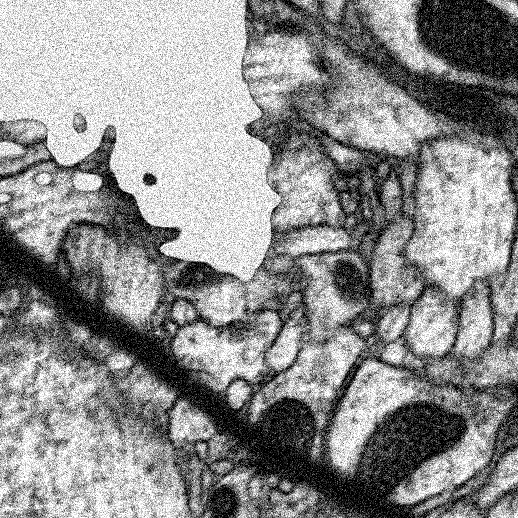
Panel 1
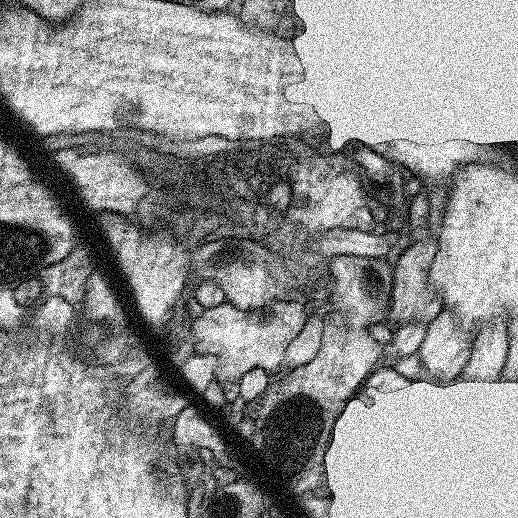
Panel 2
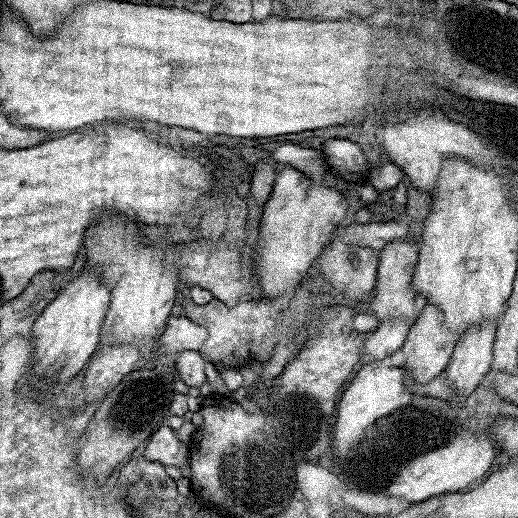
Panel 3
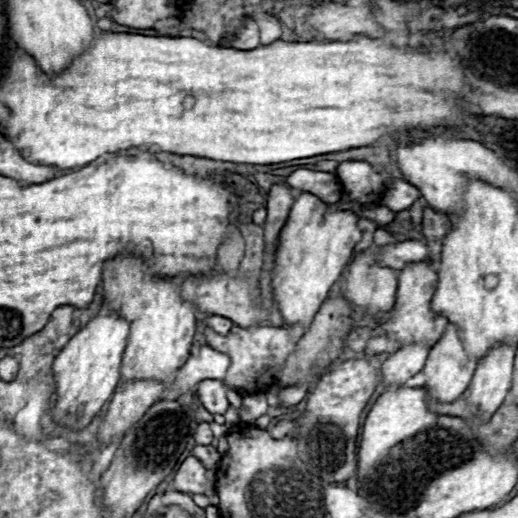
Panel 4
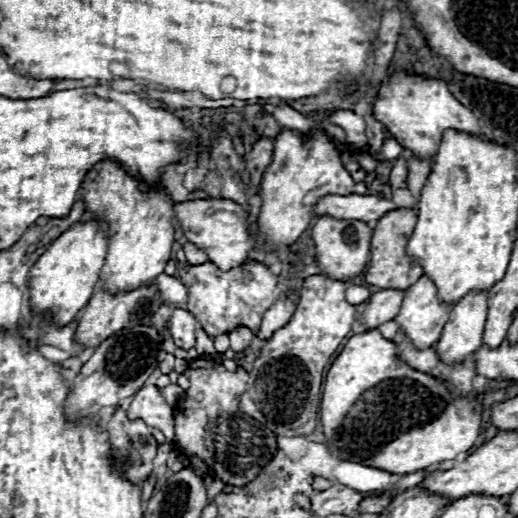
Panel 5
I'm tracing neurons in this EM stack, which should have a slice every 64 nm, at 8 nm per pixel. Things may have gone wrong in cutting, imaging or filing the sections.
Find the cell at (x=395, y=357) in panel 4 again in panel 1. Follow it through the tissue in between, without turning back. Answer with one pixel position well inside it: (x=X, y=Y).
(x=394, y=324)

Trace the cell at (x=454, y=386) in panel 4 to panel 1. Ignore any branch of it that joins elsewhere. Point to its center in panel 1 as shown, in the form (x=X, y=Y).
(x=434, y=325)

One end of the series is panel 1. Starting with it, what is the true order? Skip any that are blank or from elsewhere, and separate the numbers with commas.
1, 2, 5, 3, 4

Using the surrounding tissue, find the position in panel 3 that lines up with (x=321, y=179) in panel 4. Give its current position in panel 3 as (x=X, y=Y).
(x=307, y=156)

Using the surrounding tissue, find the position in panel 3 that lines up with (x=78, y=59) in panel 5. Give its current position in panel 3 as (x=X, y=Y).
(x=72, y=106)

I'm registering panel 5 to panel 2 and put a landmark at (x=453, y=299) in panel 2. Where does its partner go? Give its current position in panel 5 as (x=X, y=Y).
(x=434, y=261)

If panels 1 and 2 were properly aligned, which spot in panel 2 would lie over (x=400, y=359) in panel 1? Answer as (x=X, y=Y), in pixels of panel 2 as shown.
(x=414, y=371)

